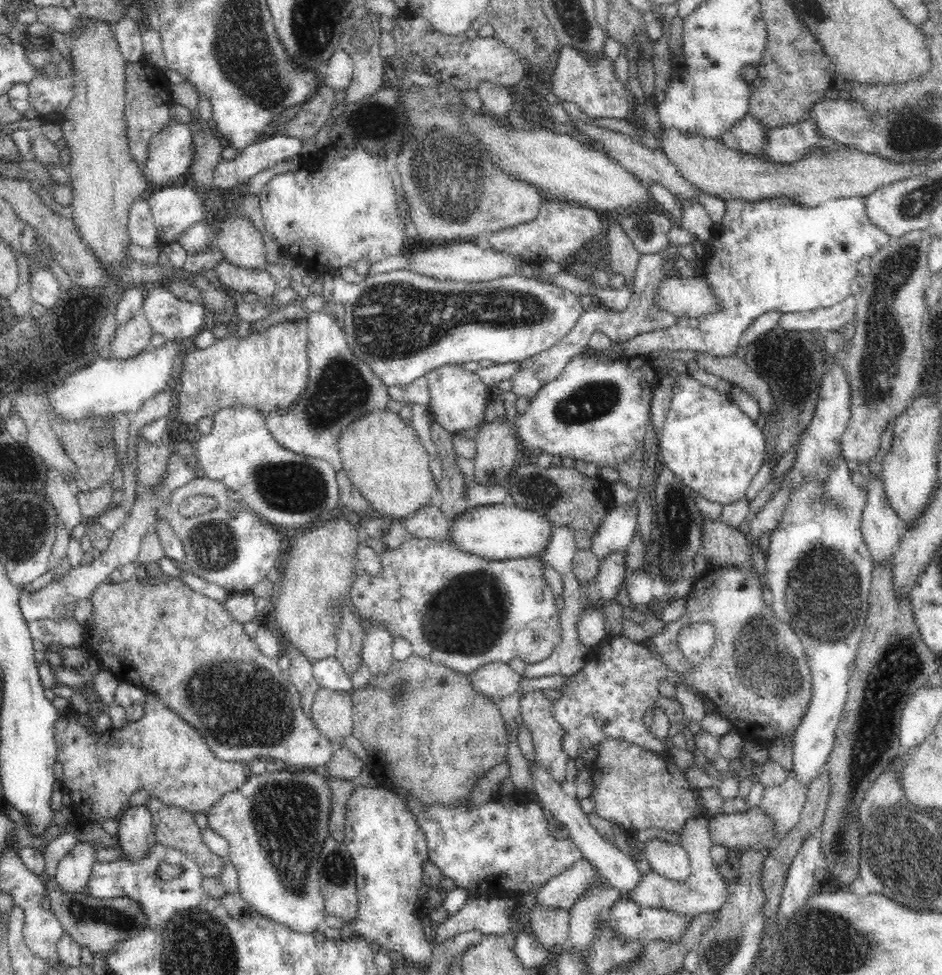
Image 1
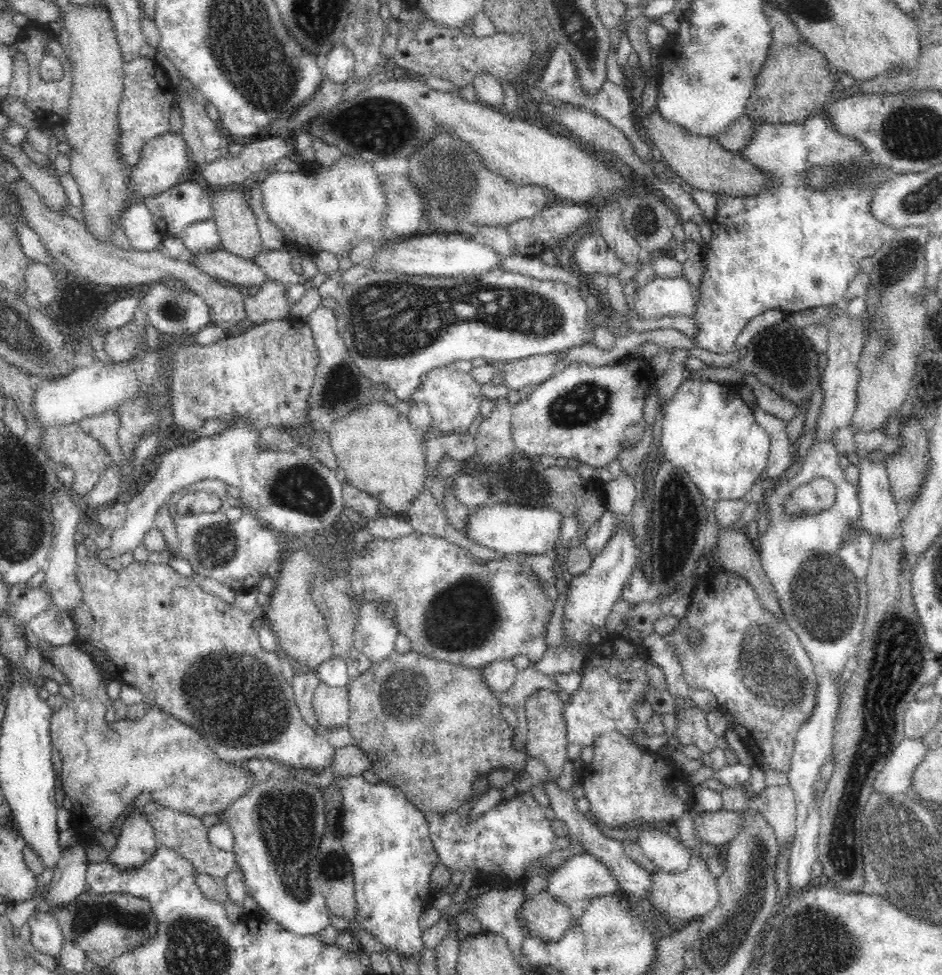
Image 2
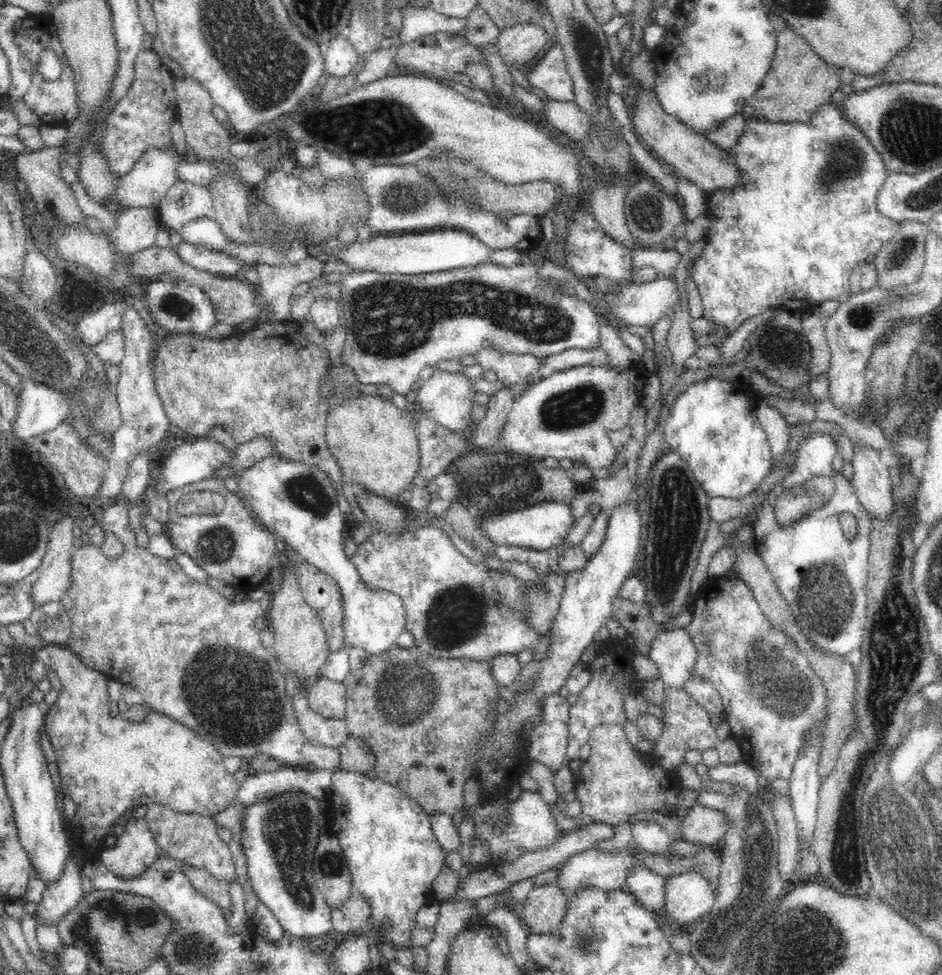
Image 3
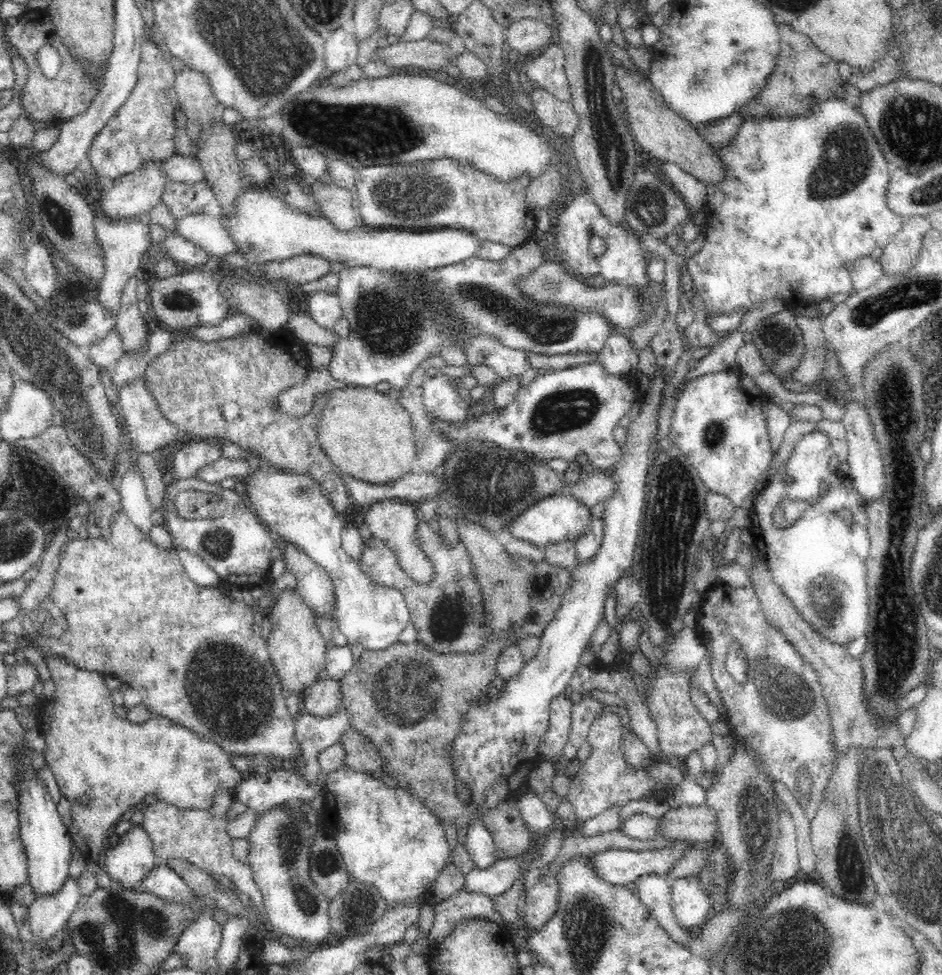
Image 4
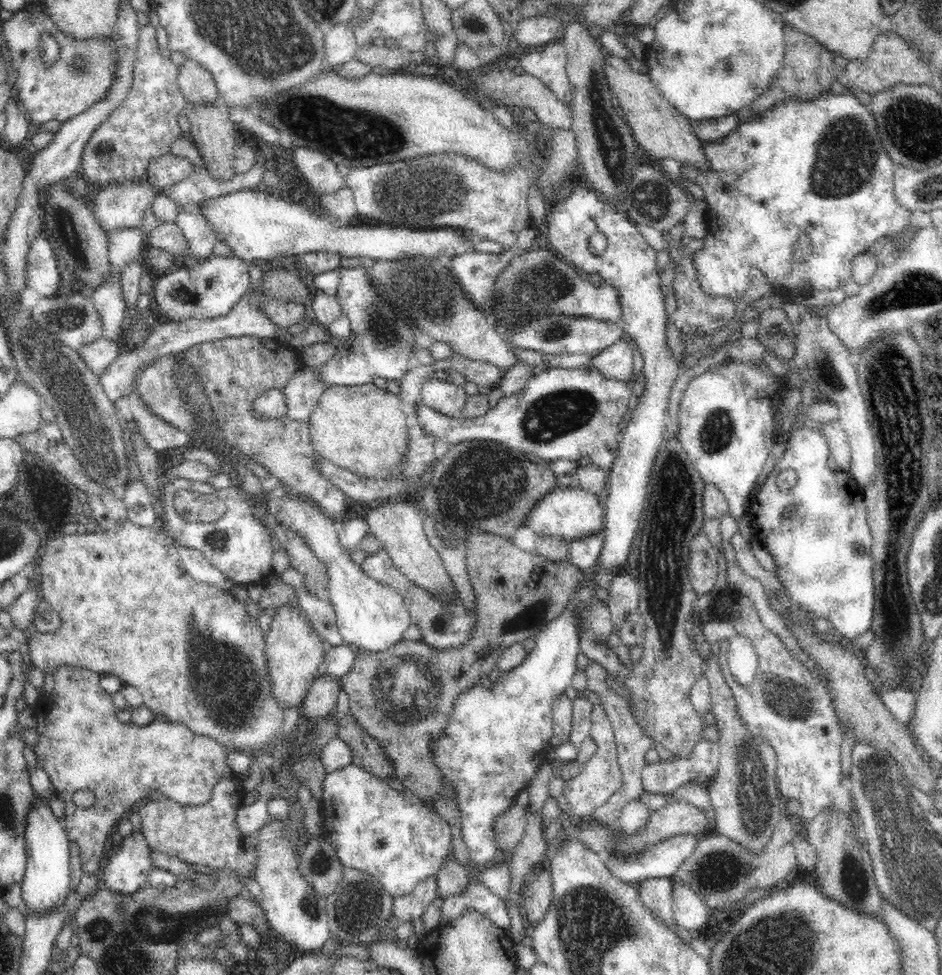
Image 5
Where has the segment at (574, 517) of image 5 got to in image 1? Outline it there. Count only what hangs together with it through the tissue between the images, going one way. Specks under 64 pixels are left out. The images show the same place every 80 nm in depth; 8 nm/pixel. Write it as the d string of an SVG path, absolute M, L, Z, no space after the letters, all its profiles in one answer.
M485 505L469 508L458 520L451 522L447 539L444 541L458 550L486 560L526 558L544 553L552 534L552 525L537 511L515 505Z

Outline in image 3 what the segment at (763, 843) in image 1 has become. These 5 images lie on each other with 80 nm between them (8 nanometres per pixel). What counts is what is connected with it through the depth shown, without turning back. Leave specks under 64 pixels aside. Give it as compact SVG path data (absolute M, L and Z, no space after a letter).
M698 805L690 808L686 818L678 822L684 841L714 848L720 847L724 834L730 828L724 811Z

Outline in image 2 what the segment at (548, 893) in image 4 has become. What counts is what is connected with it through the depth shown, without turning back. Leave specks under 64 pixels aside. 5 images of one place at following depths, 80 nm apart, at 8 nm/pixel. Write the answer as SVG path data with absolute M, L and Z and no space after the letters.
M547 890L526 899L521 910L530 935L546 943L560 941L574 920L570 907L552 898Z

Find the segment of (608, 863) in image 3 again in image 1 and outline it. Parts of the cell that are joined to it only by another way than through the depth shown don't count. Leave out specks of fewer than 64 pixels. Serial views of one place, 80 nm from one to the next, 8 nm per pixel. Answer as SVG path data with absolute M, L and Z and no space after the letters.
M586 858L576 860L568 870L550 878L537 891L537 904L547 908L569 910L577 898L590 889L608 883L598 869Z

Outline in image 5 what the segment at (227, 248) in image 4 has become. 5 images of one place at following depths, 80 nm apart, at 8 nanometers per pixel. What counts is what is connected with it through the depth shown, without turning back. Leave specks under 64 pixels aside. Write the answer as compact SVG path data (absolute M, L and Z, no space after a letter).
M181 211L174 221L181 228L185 240L189 243L188 253L190 253L191 262L212 256L214 246L221 238L208 225L202 213Z

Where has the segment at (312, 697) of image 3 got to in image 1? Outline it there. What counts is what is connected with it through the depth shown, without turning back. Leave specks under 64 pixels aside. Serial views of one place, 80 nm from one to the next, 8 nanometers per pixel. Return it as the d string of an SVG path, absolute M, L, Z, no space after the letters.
M318 688L311 706L311 719L319 731L337 748L344 736L354 732L352 695L348 691Z

